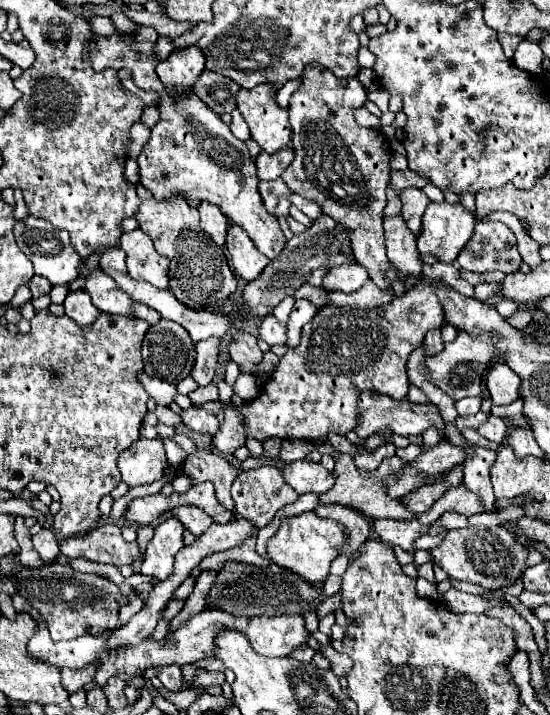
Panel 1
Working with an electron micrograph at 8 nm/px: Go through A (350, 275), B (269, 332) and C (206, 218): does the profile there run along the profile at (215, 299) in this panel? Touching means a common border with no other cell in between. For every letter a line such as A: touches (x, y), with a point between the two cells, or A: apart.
A: apart
B: apart
C: touches (207, 233)

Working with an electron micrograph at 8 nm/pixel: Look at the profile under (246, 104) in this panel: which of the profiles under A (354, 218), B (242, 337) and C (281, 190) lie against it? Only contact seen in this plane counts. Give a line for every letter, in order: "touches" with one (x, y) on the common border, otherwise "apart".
A: touches (290, 127)
B: apart
C: apart

